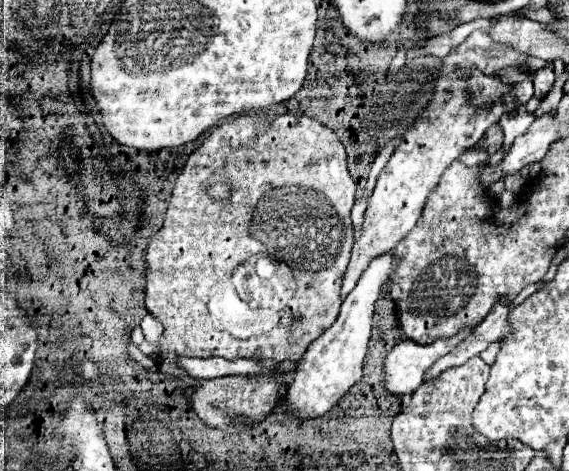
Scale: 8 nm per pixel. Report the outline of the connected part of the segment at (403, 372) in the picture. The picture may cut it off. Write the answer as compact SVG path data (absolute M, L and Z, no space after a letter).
M468 327L452 339L438 339L430 345L420 345L410 339L400 341L384 361L386 389L396 395L414 393L418 385L424 381L424 375L430 369L430 365L444 357L448 351L452 351L454 345L468 337L472 331L474 327Z

